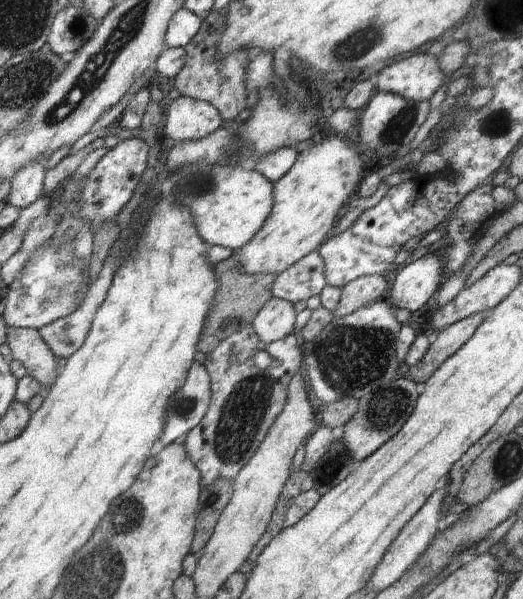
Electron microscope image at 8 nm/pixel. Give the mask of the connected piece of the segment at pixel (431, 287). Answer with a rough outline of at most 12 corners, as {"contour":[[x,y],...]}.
{"contour":[[428,254],[398,271],[386,298],[412,313],[435,296],[445,264]]}

